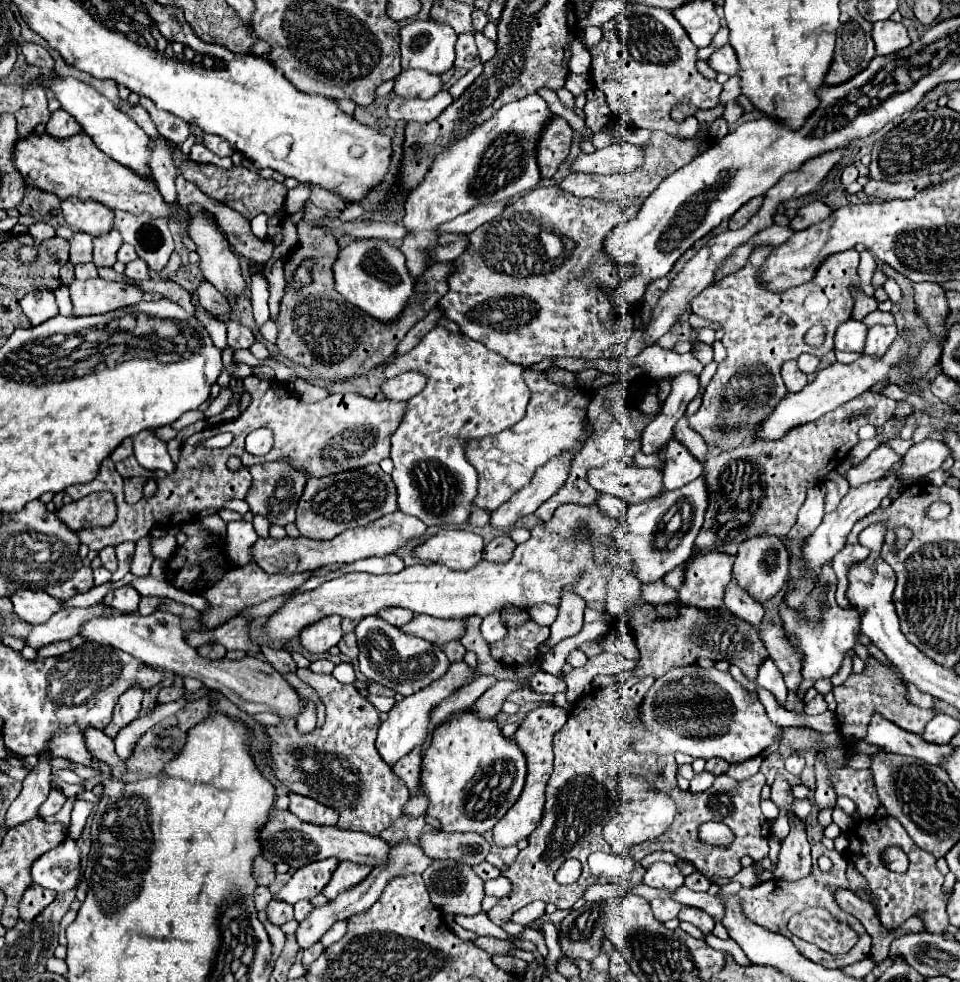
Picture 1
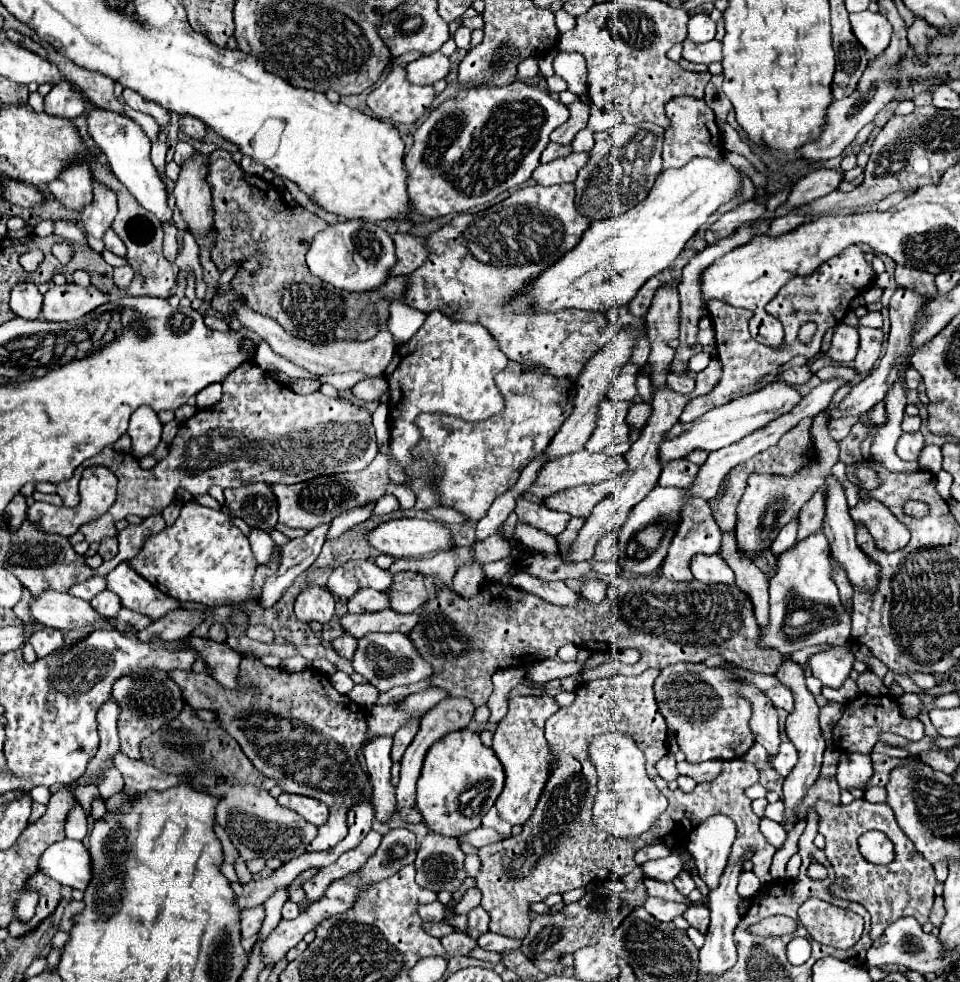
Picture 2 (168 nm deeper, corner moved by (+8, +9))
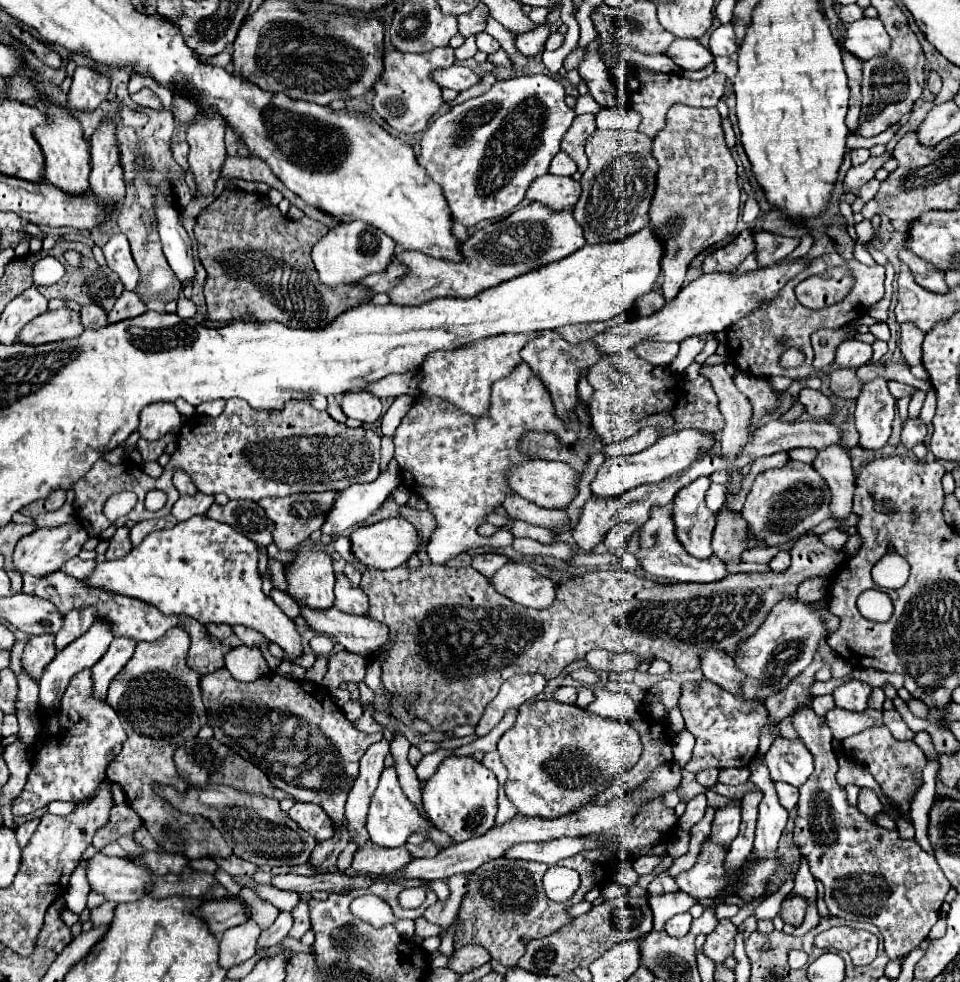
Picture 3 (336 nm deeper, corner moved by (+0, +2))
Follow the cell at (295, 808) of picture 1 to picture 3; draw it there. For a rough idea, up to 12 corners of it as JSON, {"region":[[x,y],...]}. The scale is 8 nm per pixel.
{"region":[[295,803],[289,817],[317,841],[331,839],[333,821],[319,805]]}

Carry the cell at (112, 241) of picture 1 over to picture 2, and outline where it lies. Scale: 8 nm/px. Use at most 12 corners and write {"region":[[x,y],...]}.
{"region":[[93,184],[81,212],[87,236],[103,238],[117,216],[117,196]]}

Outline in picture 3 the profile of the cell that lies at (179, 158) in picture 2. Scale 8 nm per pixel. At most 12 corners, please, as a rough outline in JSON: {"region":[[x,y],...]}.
{"region":[[171,141],[171,155],[175,163],[187,169],[189,145]]}

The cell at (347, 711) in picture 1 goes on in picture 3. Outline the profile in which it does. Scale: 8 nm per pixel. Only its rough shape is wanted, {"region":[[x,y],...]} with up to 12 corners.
{"region":[[277,673],[201,677],[217,741],[295,801],[317,803],[337,845],[357,731],[325,687]]}

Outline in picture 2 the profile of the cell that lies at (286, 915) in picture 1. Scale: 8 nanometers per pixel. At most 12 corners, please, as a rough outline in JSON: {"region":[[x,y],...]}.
{"region":[[263,906],[241,912],[243,938],[255,936],[265,920]]}

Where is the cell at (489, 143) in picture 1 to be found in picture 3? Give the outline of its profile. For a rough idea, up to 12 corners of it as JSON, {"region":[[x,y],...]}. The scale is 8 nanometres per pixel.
{"region":[[551,75],[497,81],[417,157],[453,219],[511,213],[575,111]]}

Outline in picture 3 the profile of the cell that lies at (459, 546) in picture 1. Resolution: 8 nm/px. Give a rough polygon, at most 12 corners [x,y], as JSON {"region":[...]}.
{"region":[[401,517],[357,527],[349,535],[361,565],[393,569],[419,547]]}

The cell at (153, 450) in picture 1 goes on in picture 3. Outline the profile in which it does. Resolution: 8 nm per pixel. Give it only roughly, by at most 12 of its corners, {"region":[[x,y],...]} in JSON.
{"region":[[151,403],[139,413],[139,433],[157,441],[179,427],[173,403]]}

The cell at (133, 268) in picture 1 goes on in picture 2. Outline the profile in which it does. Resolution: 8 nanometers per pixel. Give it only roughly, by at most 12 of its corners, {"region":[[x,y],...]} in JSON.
{"region":[[131,266],[113,270],[117,286],[129,286],[135,270]]}

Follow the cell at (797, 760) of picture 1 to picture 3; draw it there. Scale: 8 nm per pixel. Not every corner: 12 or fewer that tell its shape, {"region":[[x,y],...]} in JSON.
{"region":[[777,737],[765,755],[773,781],[801,787],[813,757],[801,739]]}

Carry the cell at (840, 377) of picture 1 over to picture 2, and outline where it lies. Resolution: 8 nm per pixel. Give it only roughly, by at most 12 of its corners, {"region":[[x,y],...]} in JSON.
{"region":[[785,382],[675,424],[659,460],[713,452],[785,416],[801,392]]}

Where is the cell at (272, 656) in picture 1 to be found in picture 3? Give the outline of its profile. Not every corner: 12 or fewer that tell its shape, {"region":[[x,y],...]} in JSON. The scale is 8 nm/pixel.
{"region":[[233,627],[233,633],[247,645],[257,647],[265,637],[247,627]]}

